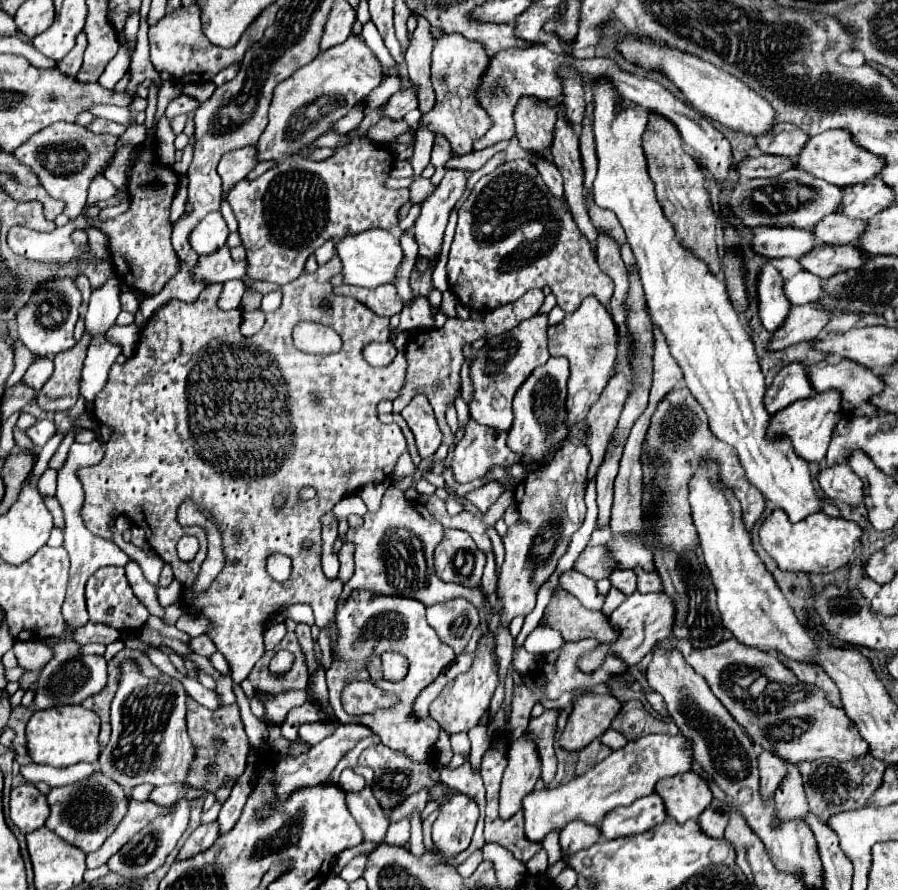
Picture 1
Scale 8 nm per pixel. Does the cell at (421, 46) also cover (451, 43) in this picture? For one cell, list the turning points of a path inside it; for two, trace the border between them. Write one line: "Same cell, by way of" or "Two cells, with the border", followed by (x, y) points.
Two cells, with the border (423, 113), (429, 112), (433, 108), (433, 103), (435, 103), (435, 92), (431, 85), (431, 53), (433, 50), (433, 45), (435, 44), (435, 40)

